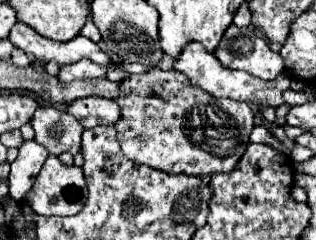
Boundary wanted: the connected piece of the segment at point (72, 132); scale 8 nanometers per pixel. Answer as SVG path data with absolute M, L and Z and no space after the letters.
M37 108L31 126L35 130L35 142L49 148L51 154L63 152L77 154L81 150L83 124L67 112L57 108Z

